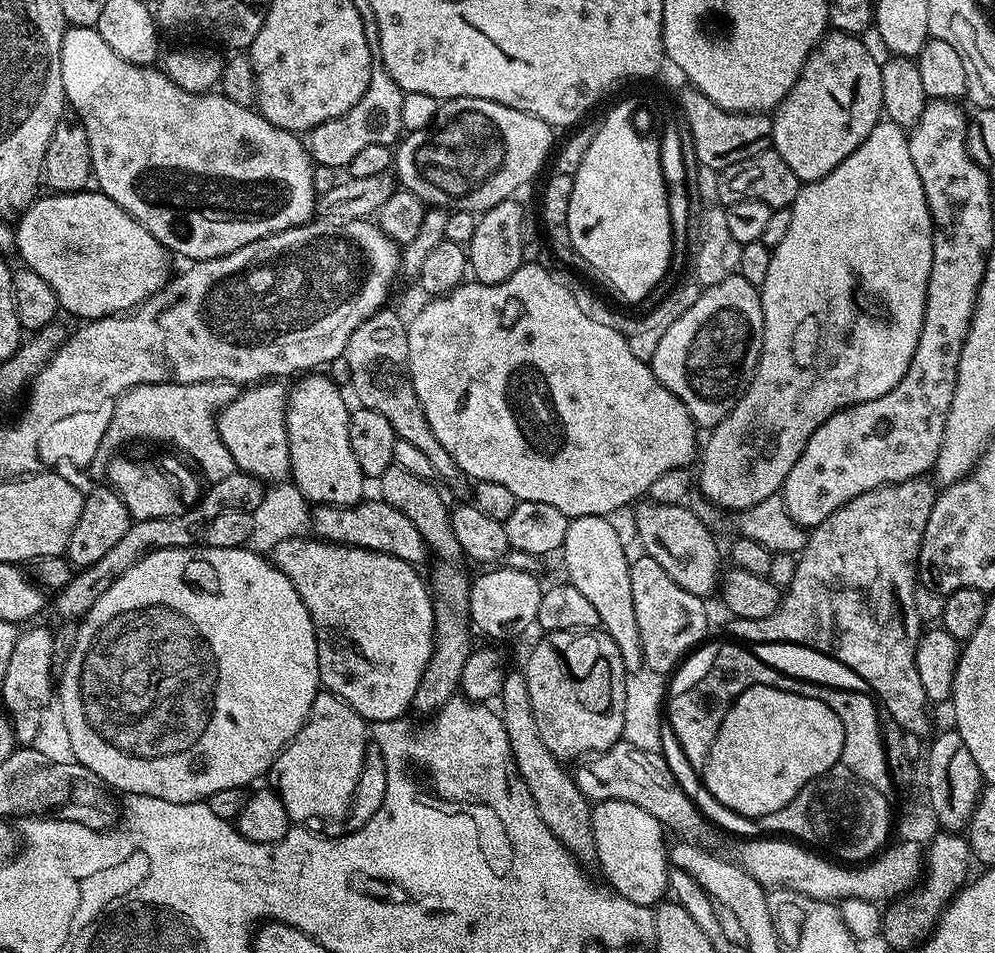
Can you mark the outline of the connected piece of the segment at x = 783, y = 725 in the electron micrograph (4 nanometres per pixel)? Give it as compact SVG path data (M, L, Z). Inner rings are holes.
M770 686L747 688L722 718L714 746L710 746L708 761L702 770L704 784L722 807L740 816L759 818L774 814L774 810L782 810L802 786L819 776L829 775L840 764L843 741L842 722L838 722L838 714L834 714L826 702Z

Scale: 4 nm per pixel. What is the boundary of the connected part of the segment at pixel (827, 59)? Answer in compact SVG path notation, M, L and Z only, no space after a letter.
M829 31L809 54L798 82L792 87L790 94L786 94L784 101L774 109L772 148L802 182L817 180L830 174L830 170L834 170L834 166L838 166L842 158L854 154L854 150L862 146L866 134L870 134L870 130L874 130L874 126L882 118L884 103L881 61L872 57L871 50L864 42L859 36Z

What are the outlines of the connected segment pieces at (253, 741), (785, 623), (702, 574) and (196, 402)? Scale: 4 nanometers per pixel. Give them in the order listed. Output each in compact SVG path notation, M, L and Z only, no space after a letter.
M193 546L151 552L130 566L130 570L122 573L79 621L78 638L71 641L72 652L67 653L68 661L63 674L58 678L58 704L60 700L64 728L68 731L68 744L76 755L73 756L75 763L86 766L102 783L117 793L166 798L166 802L179 804L207 801L208 796L218 790L244 788L254 783L263 772L265 775L283 748L296 737L298 730L302 730L316 693L322 688L314 622L290 578L286 578L282 570L274 567L271 559L264 557L263 560L250 549L248 546Z
M917 478L884 484L858 494L858 498L850 498L846 506L834 510L830 518L807 533L805 546L795 557L796 569L792 572L792 581L788 589L783 589L774 614L757 620L729 619L728 628L736 635L733 637L752 646L760 643L797 643L798 646L812 647L822 654L833 656L865 679L871 695L893 715L905 732L921 738L931 737L932 720L928 717L930 701L926 690L922 690L916 665L916 644L922 635L922 621L918 618L918 610L914 610L914 594L918 587L920 543L937 495L931 479Z
M640 502L635 505L637 534L641 546L644 547L644 555L654 558L682 590L690 590L690 594L701 598L708 598L712 591L717 591L722 580L722 567L720 560L716 557L716 540L712 532L688 509L684 504L654 504L651 502Z
M213 382L211 384L139 384L136 388L129 388L123 396L117 399L113 410L113 417L110 418L109 428L106 430L105 436L101 440L99 455L101 457L108 456L119 446L119 444L128 444L131 440L161 440L164 444L173 444L174 447L181 448L190 459L196 460L197 466L204 471L205 481L211 482L213 480L226 478L226 474L237 471L237 466L234 462L234 458L230 458L230 450L226 450L226 446L218 434L218 430L216 429L216 418L227 404L234 402L234 398L237 394L237 385L229 384L227 382Z

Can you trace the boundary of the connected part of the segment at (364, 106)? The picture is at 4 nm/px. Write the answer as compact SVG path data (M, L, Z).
M383 66L373 67L366 94L346 114L330 118L313 128L306 136L308 155L317 165L324 168L347 169L348 163L355 158L365 146L386 144L395 145L402 136L402 98L405 92L390 78Z

